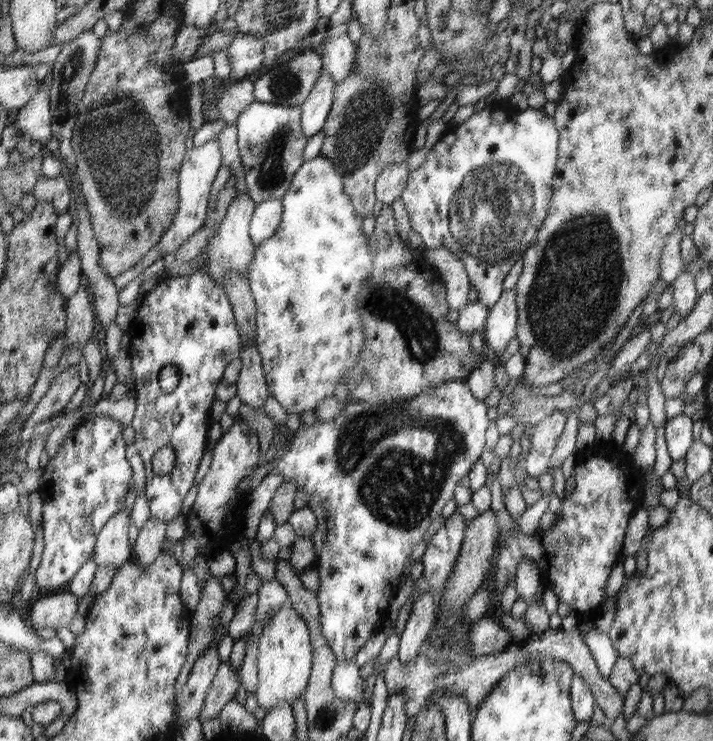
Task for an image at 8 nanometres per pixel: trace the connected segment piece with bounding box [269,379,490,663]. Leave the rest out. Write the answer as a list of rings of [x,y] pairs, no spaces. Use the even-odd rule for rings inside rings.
[[[454,379],[446,381],[445,384],[438,385],[438,388],[426,389],[421,396],[406,399],[406,401],[388,401],[388,403],[372,406],[366,401],[354,401],[347,399],[343,402],[344,409],[338,417],[334,417],[331,421],[315,421],[310,426],[300,425],[294,433],[294,438],[290,442],[290,448],[284,449],[282,457],[272,465],[269,470],[270,475],[278,474],[284,479],[284,483],[293,483],[308,494],[308,507],[316,516],[316,530],[311,536],[314,542],[316,558],[311,566],[318,576],[320,576],[320,587],[316,592],[316,598],[319,602],[320,624],[324,638],[328,641],[329,647],[332,649],[333,663],[346,661],[358,652],[370,634],[374,632],[378,620],[382,618],[382,612],[388,608],[392,594],[396,592],[398,584],[400,584],[400,576],[404,570],[404,564],[408,562],[408,556],[412,554],[412,548],[422,540],[422,536],[426,534],[426,530],[430,528],[432,520],[440,516],[444,504],[448,500],[454,498],[454,488],[458,486],[458,482],[462,480],[462,476],[466,476],[477,464],[482,450],[484,450],[484,434],[488,428],[488,416],[486,416],[486,404],[479,400],[477,395],[473,394],[466,382]]]

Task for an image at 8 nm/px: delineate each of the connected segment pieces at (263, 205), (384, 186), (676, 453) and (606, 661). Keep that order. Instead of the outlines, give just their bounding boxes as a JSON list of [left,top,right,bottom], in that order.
[[249,199,284,246],[377,161,410,206],[665,411,692,460],[584,623,619,678]]

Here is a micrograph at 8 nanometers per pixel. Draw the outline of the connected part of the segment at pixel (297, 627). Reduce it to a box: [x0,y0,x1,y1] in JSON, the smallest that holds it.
[258,605,313,712]

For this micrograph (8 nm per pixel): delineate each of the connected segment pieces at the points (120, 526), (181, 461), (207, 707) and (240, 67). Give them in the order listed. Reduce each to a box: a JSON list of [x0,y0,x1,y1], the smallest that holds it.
[[92,510,133,567],[129,270,241,524],[199,663,239,722],[227,33,267,82]]

